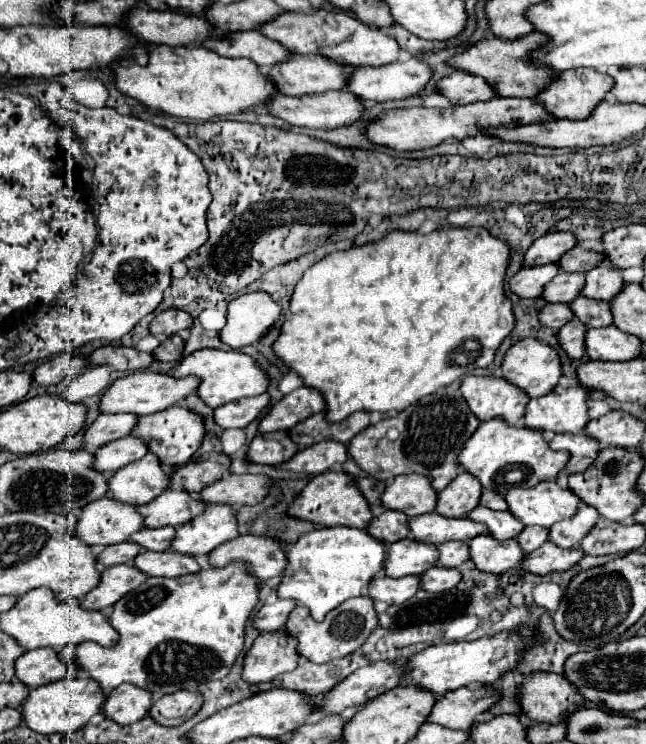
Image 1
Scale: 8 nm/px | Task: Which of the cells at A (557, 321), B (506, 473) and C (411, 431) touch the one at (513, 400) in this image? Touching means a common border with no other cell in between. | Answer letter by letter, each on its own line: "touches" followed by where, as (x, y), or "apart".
A: apart
B: touches (504, 420)
C: touches (470, 407)

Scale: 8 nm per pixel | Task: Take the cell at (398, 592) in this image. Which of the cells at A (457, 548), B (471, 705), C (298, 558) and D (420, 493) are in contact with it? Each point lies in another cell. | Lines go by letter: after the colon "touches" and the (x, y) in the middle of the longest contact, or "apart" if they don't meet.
A: apart
B: apart
C: touches (371, 580)
D: apart

